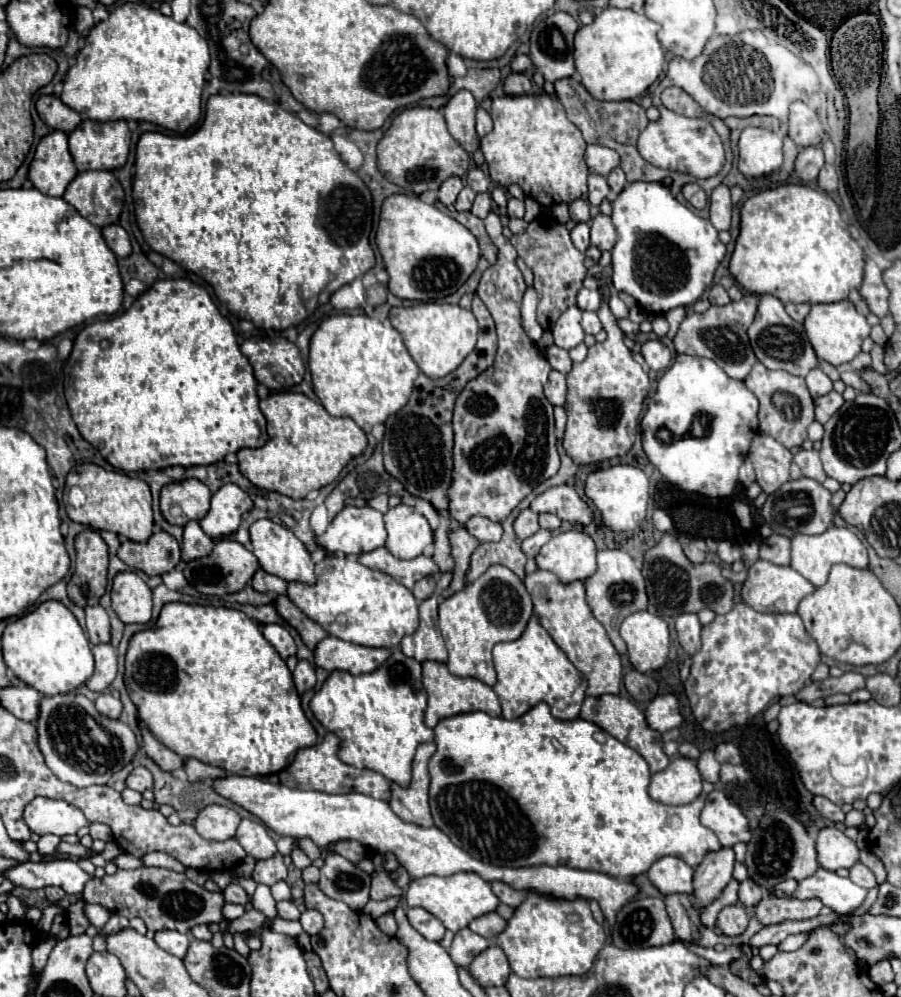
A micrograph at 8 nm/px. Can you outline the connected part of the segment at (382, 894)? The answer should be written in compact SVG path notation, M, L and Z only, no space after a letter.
M385 856L385 864L381 872L371 874L371 898L373 900L387 900L387 898L403 898L403 890L391 878L391 872L399 868L395 856Z

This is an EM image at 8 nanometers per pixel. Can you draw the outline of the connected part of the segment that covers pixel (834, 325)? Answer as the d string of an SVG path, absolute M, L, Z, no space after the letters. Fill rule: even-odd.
M849 300L831 302L831 304L813 304L803 326L817 358L833 366L851 362L861 352L861 344L871 332L871 326L867 324L865 316L859 314Z

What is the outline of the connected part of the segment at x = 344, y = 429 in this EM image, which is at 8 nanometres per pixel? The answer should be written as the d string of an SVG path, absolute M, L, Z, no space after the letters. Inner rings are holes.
M271 392L265 400L259 402L259 408L261 408L265 420L267 420L269 440L261 448L241 448L237 452L239 468L241 468L243 476L247 476L259 488L273 490L273 492L285 494L289 498L301 500L309 492L319 490L319 488L331 484L333 480L337 480L343 466L351 458L359 456L367 448L365 432L351 418L335 418L335 416L331 416L323 408L323 404L307 398L301 392Z

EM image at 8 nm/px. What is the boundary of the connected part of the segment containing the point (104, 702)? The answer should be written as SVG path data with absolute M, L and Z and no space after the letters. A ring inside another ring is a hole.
M109 692L99 694L99 698L95 700L95 706L97 706L99 714L103 714L103 716L107 716L107 718L119 718L121 708L123 708L123 706L121 706L121 700L113 698Z

